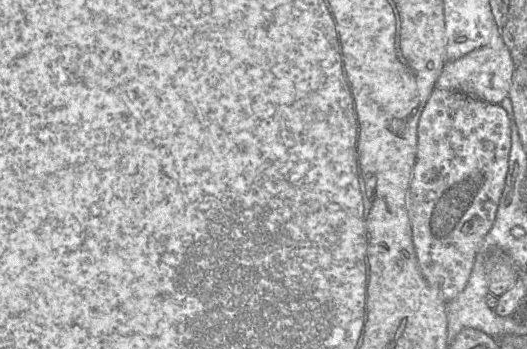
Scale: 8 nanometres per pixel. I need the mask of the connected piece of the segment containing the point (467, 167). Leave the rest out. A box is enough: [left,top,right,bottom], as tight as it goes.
[408,88,511,301]

